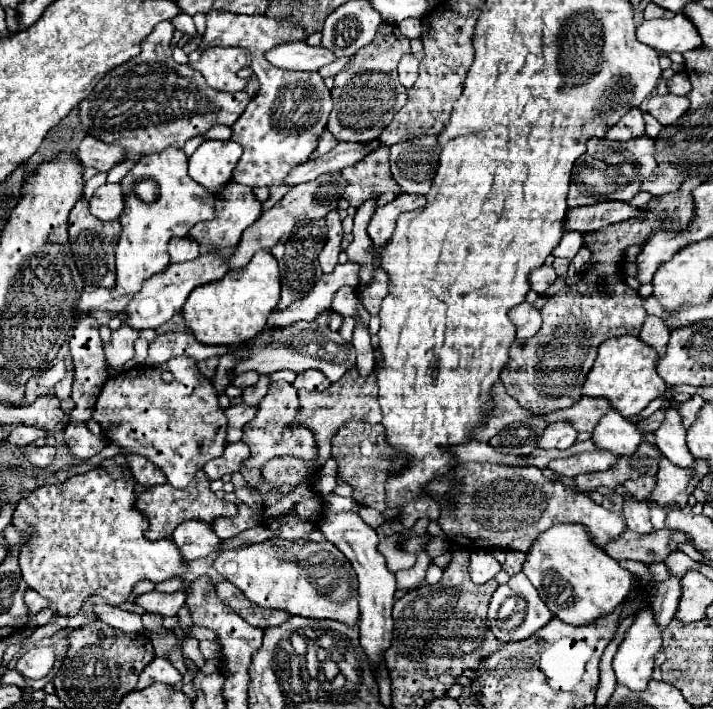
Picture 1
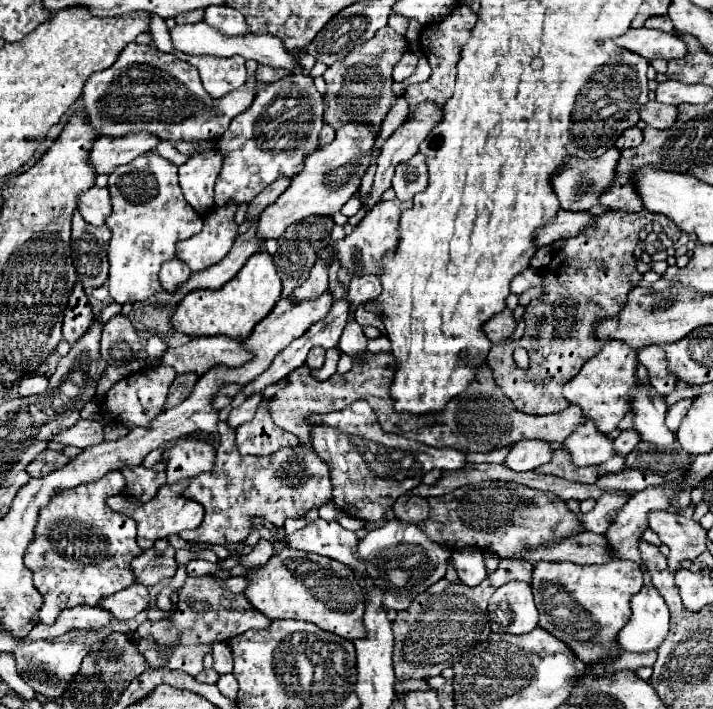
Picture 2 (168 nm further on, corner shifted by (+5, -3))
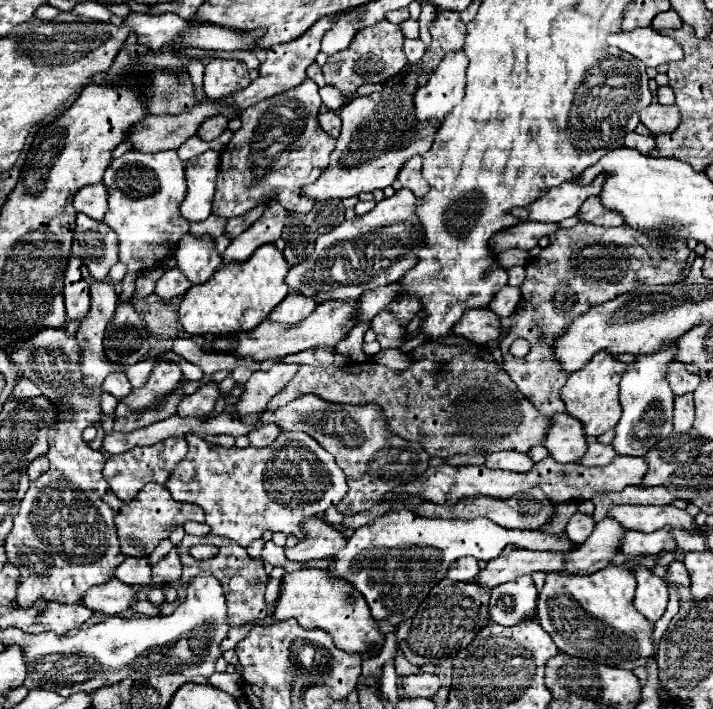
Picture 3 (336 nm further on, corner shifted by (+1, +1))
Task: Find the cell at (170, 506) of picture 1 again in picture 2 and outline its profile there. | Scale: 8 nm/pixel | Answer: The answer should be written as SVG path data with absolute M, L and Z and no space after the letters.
M182 480L182 482L174 484L174 486L164 484L162 488L158 488L158 494L148 502L130 500L130 496L118 494L118 496L108 498L108 506L112 510L116 510L120 514L126 514L126 516L136 520L136 524L138 524L138 546L142 550L146 550L146 548L152 548L154 540L158 540L158 538L166 538L168 534L178 534L182 530L194 530L194 528L198 528L202 524L204 508L202 508L202 504L196 504L194 500L186 500L182 496L186 486L188 486L188 480Z

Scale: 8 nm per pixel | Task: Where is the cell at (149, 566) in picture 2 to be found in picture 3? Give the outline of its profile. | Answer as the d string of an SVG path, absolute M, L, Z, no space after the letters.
M126 558L116 570L114 578L120 578L124 584L152 584L152 566L146 558Z

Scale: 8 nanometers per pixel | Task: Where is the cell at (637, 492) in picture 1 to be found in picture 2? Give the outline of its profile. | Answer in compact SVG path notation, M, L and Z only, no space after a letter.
M604 492L588 514L580 514L584 528L598 534L606 532L606 528L610 528L610 520L614 520L614 516L626 502L628 502L626 492Z

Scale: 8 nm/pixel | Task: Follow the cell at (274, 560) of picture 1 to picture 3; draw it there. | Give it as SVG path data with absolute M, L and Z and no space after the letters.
M304 568L292 574L286 574L282 582L280 598L276 602L274 618L276 620L294 618L306 630L320 628L328 632L334 640L334 646L344 652L368 654L370 650L374 650L378 654L384 646L384 634L380 632L378 622L372 618L370 608L366 600L362 598L362 594L346 580L328 578L326 570Z

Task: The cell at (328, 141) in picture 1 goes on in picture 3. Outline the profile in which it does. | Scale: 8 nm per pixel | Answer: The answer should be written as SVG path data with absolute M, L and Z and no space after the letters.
M320 112L318 114L320 126L330 134L330 136L338 136L340 134L340 116L336 112Z

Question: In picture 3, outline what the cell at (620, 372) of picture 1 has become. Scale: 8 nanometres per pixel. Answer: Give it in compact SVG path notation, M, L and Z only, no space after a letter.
M598 352L590 364L572 372L566 384L560 390L560 398L566 404L566 412L582 422L586 436L600 436L606 430L612 430L620 420L620 402L618 402L618 382L626 364L618 362L608 352Z

